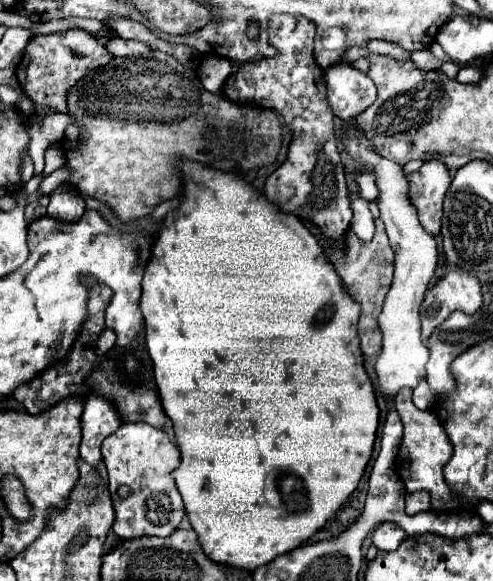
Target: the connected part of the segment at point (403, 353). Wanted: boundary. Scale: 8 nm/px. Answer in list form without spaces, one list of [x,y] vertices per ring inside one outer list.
[[[345,129],[345,149],[351,157],[363,161],[367,169],[371,169],[377,175],[377,187],[381,191],[379,195],[379,209],[381,209],[381,221],[385,223],[389,243],[395,253],[395,275],[391,289],[385,297],[383,311],[379,313],[379,329],[383,333],[383,349],[375,363],[377,373],[377,389],[387,399],[387,405],[393,403],[395,395],[403,387],[417,387],[419,379],[425,377],[425,363],[429,359],[429,349],[421,339],[421,321],[419,321],[419,307],[423,303],[423,295],[427,291],[427,285],[435,273],[437,267],[437,243],[433,235],[425,233],[417,219],[417,211],[413,211],[413,203],[409,203],[409,195],[405,195],[407,179],[403,173],[403,167],[377,155],[373,151],[371,143],[361,135],[357,129]]]

